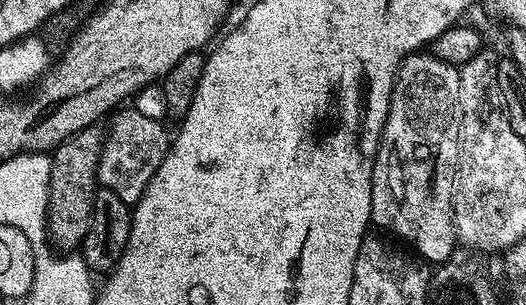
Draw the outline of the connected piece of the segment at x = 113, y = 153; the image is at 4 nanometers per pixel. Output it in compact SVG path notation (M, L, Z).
M136 110L125 112L113 124L106 144L101 151L101 161L97 167L100 187L111 190L123 198L123 202L136 206L144 198L145 191L153 175L159 170L163 158L171 147L170 133L165 133L166 125L160 120L143 118Z

